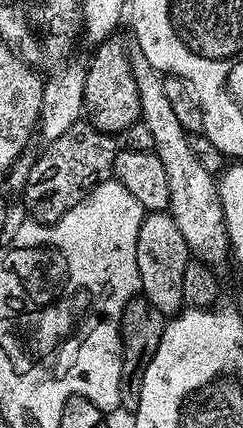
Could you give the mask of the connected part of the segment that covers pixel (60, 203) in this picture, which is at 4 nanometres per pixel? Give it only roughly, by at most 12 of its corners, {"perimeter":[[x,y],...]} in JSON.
{"perimeter":[[86,121],[50,140],[23,186],[56,223],[112,178],[119,145]]}

